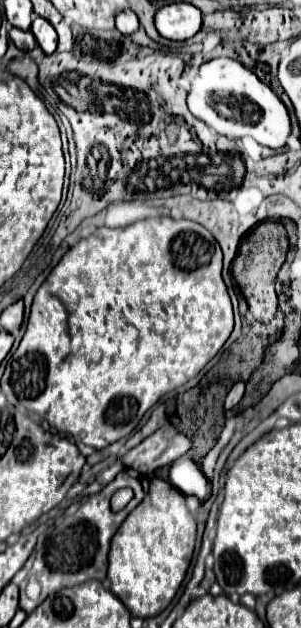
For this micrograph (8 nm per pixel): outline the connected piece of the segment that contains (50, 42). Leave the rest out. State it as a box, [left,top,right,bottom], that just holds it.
[32,18,58,54]

